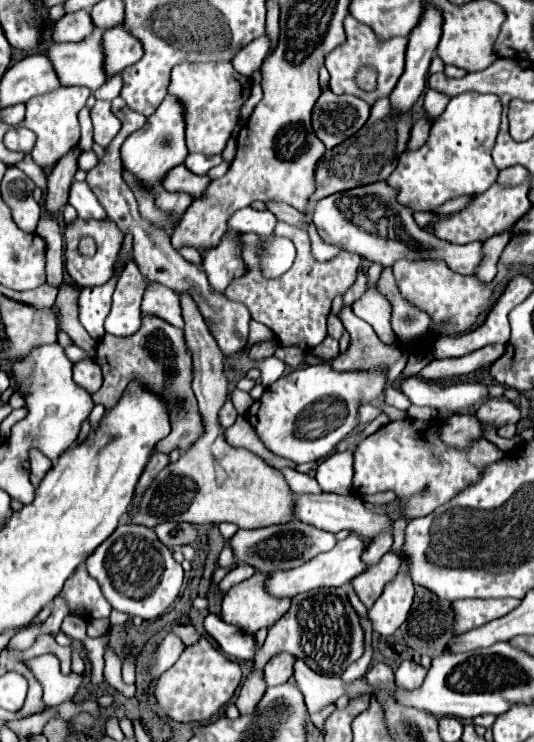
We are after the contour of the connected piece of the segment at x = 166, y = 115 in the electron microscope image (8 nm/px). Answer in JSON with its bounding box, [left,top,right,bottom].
[120,95,188,191]

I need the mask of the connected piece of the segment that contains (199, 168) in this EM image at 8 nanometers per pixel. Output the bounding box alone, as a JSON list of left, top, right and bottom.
[184,153,224,175]

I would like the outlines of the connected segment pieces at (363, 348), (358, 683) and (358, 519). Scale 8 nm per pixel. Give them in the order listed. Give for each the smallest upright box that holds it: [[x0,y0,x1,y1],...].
[[328,305,409,387],[294,659,372,713],[292,493,390,541]]

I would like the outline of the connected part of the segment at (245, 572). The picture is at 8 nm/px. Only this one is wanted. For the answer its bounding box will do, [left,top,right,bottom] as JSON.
[220,563,254,593]

